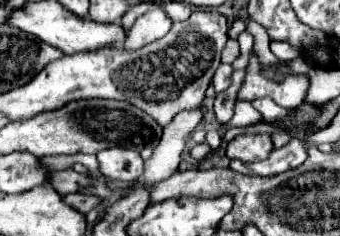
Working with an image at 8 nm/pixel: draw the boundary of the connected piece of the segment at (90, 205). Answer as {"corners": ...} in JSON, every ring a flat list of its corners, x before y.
{"corners":[[70,193,70,195,64,195,64,201,68,205,72,205,74,209,82,211,82,213,88,213,88,211,92,211,94,207,98,207,102,203,100,197,86,195,86,193]]}

